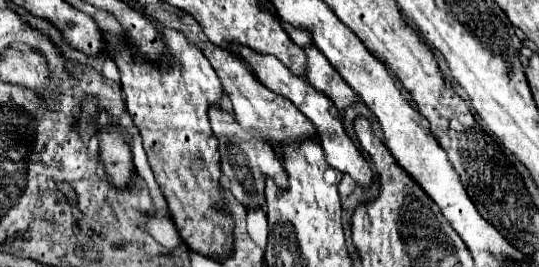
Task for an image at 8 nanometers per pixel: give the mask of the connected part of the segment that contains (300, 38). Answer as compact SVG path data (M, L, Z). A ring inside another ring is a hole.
M282 23L282 27L288 31L288 35L292 37L292 41L296 43L296 45L300 45L300 47L304 47L304 45L308 45L308 43L312 43L312 39L308 39L308 31L296 31L294 27L288 27L286 23Z

